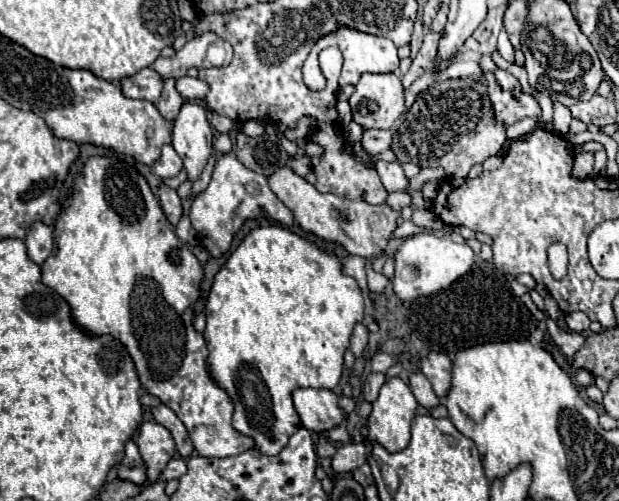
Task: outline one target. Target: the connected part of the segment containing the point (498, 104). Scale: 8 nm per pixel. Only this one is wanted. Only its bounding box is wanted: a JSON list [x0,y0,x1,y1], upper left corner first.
[476,71,542,127]

